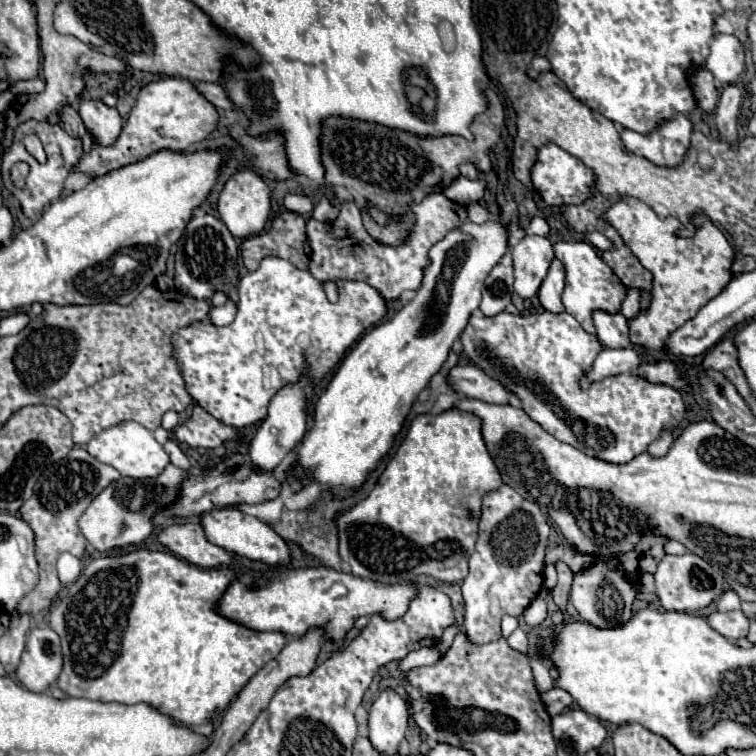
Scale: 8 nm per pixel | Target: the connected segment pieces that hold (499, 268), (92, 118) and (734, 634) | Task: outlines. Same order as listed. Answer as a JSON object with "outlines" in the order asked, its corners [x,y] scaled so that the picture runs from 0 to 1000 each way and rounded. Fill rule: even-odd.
{"outlines":[[[[656,351],[648,364],[643,366],[640,374],[640,385],[638,385],[638,401],[635,401],[635,411],[643,419],[653,419],[659,414],[664,414],[677,396],[677,353],[667,353],[667,351]]],[[[108,131],[106,134],[106,155],[116,173],[122,173],[127,187],[135,187],[135,192],[146,192],[151,181],[156,181],[161,171],[161,155],[153,144],[138,139],[135,134],[124,131]]],[[[944,808],[937,813],[937,824],[942,832],[947,832],[952,840],[963,843],[966,848],[987,843],[989,829],[992,829],[992,821],[987,821],[987,816],[981,816],[981,808],[963,808],[963,811]]]]}

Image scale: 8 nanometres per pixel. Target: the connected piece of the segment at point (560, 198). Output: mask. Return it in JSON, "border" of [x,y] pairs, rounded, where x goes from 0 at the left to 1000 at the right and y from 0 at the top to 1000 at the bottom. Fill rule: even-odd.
{"border":[[[728,189],[712,200],[712,213],[704,224],[704,242],[725,271],[772,269],[783,258],[786,231],[780,229],[780,224],[775,224],[775,218],[770,218],[770,213],[765,213],[762,208],[754,208],[749,200]]]}

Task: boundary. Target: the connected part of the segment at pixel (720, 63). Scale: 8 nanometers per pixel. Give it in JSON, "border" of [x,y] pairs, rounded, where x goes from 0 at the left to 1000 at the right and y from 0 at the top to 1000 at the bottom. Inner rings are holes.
{"border":[[[947,46],[934,75],[934,91],[955,112],[968,112],[984,94],[984,60],[971,46]]]}

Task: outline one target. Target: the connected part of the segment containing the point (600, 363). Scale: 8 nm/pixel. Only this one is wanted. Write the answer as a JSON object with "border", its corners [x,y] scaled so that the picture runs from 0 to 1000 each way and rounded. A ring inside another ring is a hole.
{"border":[[[831,459],[831,462],[799,462],[788,478],[783,491],[770,501],[770,515],[778,515],[783,504],[794,504],[804,496],[817,496],[817,493],[839,493],[847,480],[852,480],[854,472],[847,462]]]}

